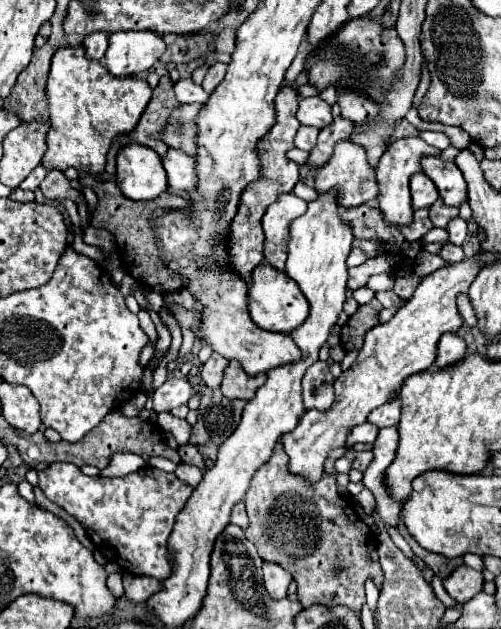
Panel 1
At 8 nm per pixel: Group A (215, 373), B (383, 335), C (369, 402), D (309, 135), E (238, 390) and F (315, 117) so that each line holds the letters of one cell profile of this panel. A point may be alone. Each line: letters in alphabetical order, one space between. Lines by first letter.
A
B C
D
E
F

